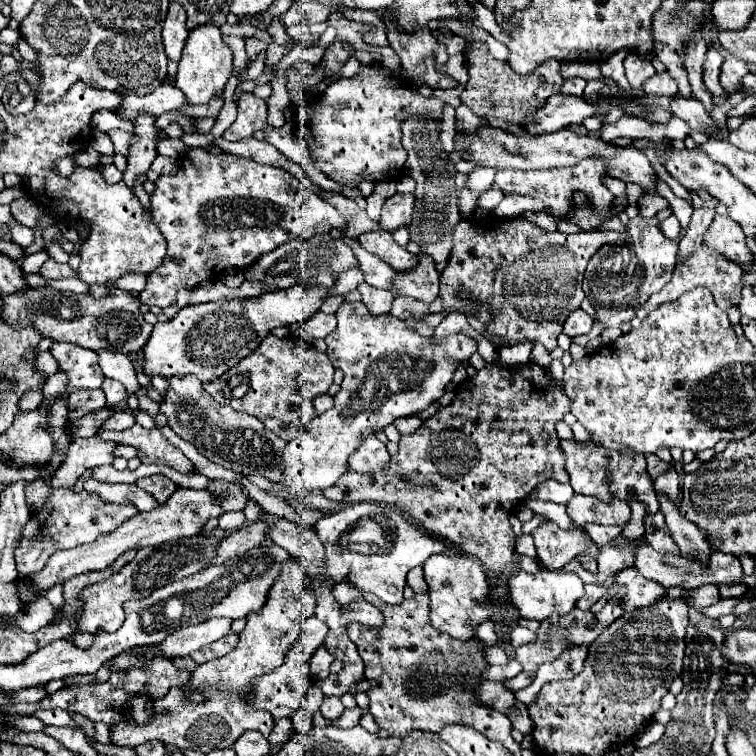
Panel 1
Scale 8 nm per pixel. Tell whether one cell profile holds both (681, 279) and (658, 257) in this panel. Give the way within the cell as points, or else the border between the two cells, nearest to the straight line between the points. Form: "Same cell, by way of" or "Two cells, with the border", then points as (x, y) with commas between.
Two cells, with the border (636, 315), (636, 309), (640, 305), (643, 305), (653, 294), (661, 291), (665, 284), (668, 284), (670, 282), (676, 263), (678, 261)

